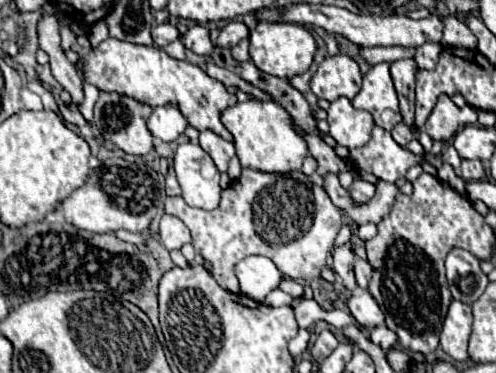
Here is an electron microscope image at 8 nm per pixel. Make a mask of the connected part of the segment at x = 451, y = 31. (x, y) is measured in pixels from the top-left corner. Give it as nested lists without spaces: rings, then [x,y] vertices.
[[[446,17],[442,19],[442,23],[444,23],[444,37],[442,37],[444,47],[476,49],[476,37],[466,27],[466,23],[462,23],[458,17]]]

